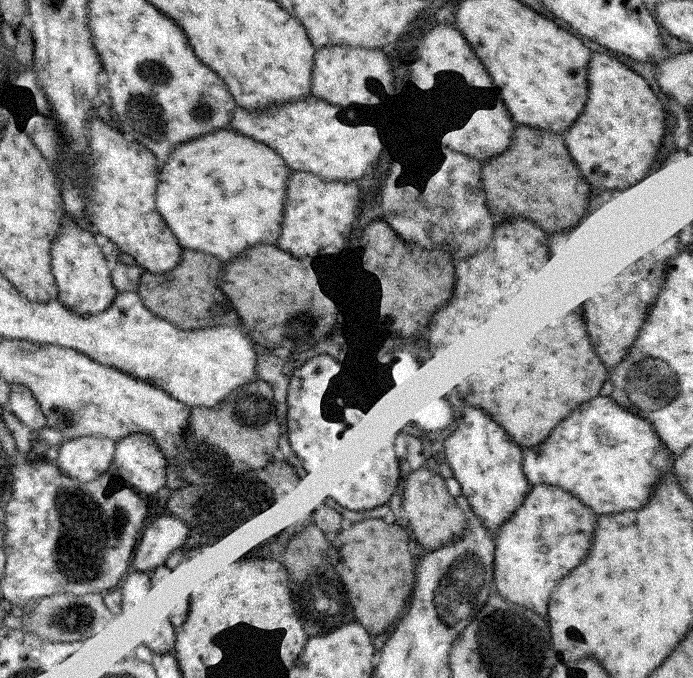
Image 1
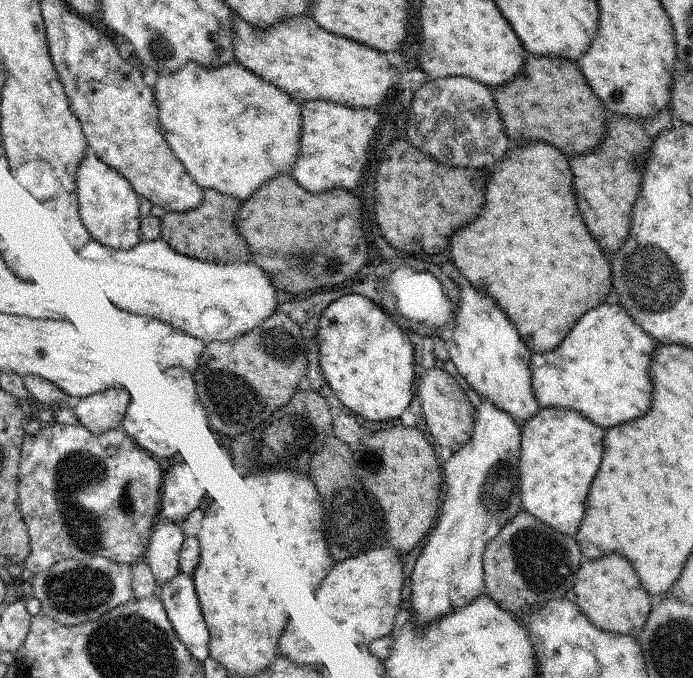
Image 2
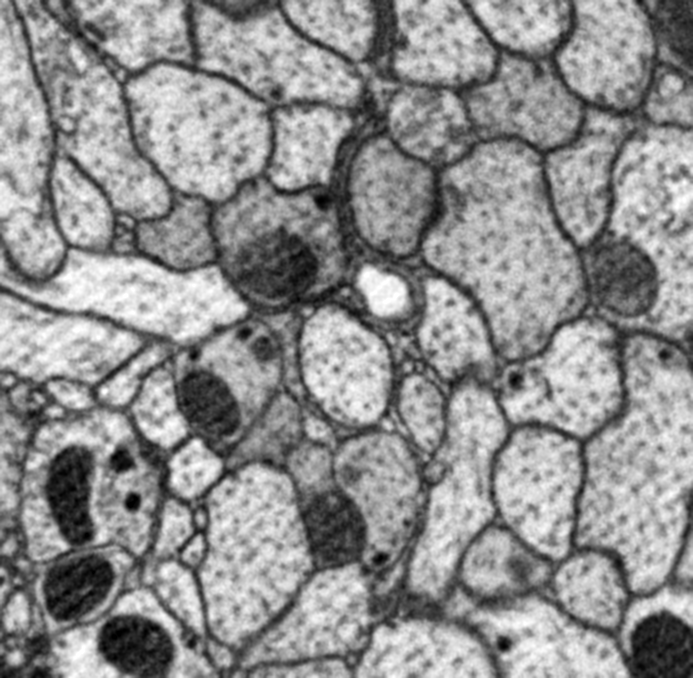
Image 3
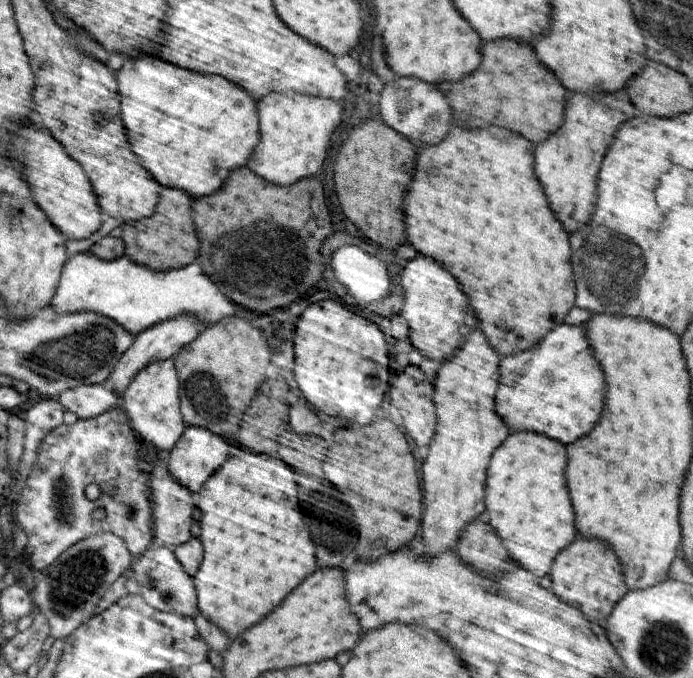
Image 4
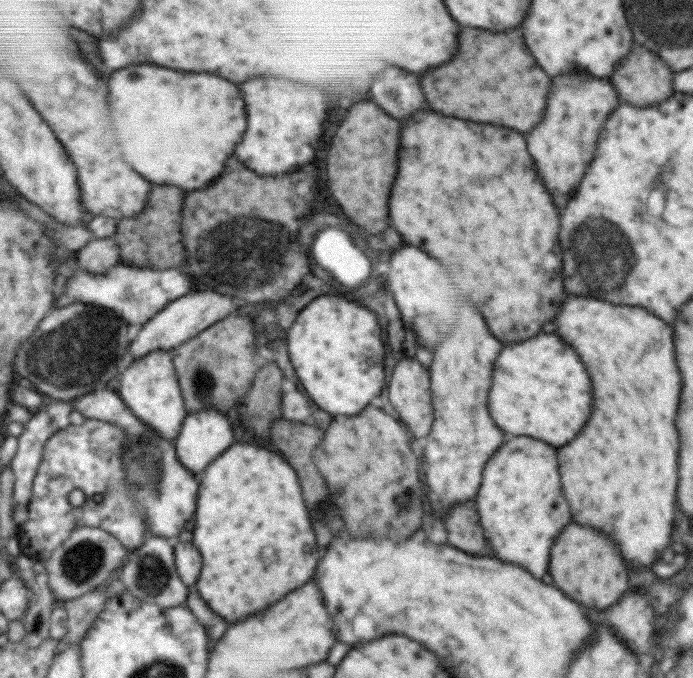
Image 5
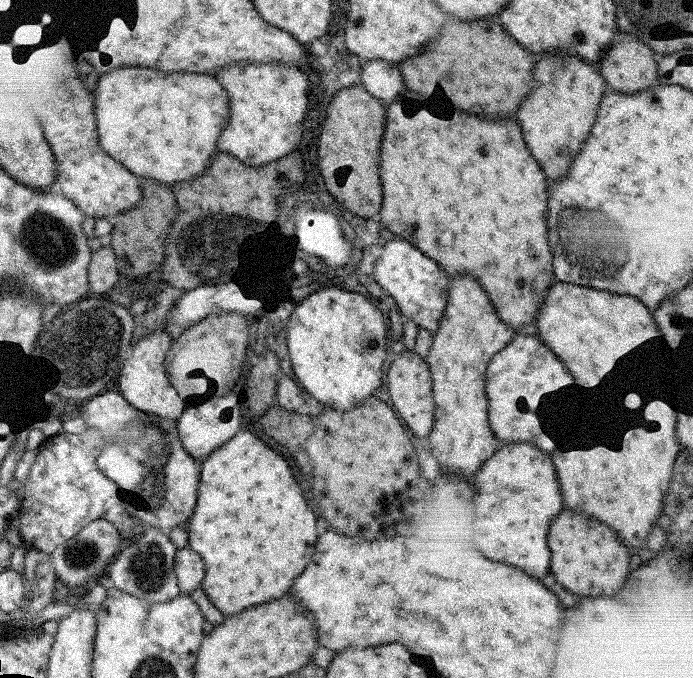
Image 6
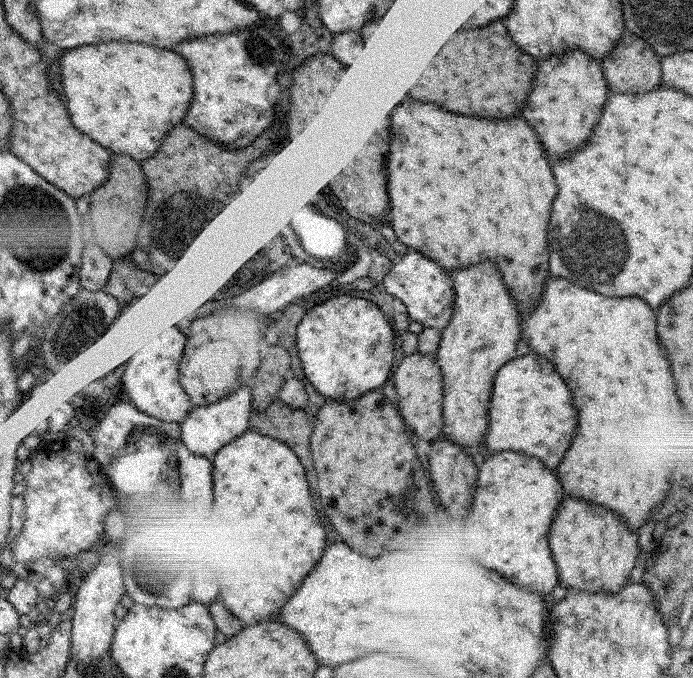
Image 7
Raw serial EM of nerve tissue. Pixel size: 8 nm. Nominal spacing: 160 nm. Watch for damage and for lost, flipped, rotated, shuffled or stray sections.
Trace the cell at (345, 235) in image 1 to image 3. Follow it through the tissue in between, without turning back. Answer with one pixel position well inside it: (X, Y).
(308, 137)

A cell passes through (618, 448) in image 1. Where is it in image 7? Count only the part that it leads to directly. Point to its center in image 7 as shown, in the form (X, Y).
(534, 414)

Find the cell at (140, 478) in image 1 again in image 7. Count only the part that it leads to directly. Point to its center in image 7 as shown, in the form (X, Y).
(151, 379)

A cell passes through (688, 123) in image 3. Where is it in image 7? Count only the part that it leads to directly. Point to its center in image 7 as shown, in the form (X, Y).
(633, 69)

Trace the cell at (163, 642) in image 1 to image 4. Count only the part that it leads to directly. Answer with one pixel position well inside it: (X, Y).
(173, 508)

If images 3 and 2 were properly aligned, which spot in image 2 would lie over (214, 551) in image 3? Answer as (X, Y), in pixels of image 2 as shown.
(206, 557)

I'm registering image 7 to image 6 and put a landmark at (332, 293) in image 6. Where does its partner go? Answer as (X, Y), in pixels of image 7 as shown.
(348, 309)

